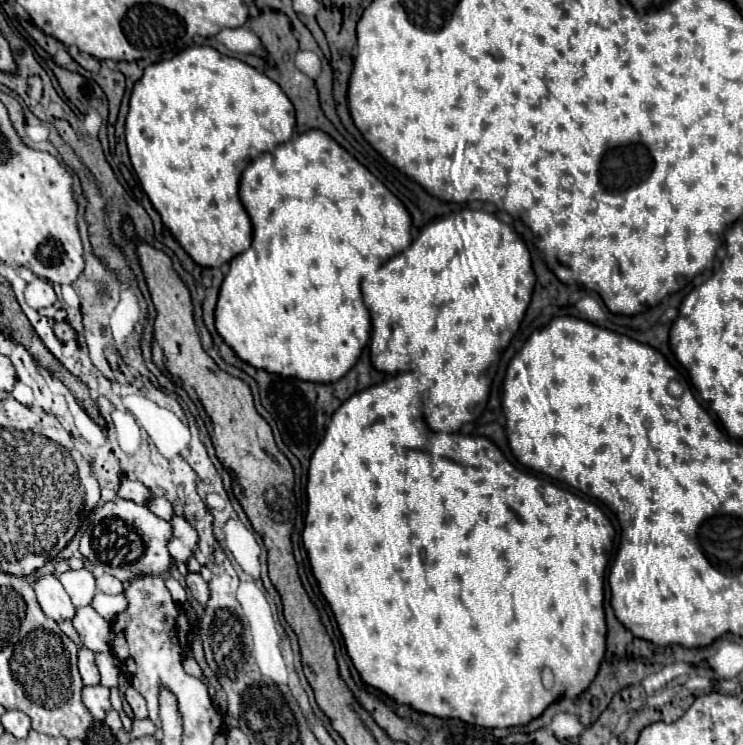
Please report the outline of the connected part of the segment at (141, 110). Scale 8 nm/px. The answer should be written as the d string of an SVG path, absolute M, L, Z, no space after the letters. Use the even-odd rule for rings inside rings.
M192 47L144 69L142 79L134 85L126 119L130 161L162 223L198 265L222 267L250 247L252 221L238 197L240 175L248 160L286 143L294 133L294 125L294 105L278 83L248 63L222 55L212 47Z

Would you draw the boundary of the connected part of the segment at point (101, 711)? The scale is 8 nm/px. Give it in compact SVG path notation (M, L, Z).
M102 685L84 687L82 701L84 701L84 705L88 707L88 711L92 713L92 717L96 721L104 721L106 711L112 709L112 705L110 705L110 689L102 687Z

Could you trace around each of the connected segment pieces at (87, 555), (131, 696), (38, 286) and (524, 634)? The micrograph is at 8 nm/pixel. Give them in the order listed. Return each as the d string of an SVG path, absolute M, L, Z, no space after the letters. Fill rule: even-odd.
M116 499L94 509L90 523L82 531L80 553L90 565L102 565L106 573L118 577L122 583L138 575L162 575L172 569L168 541L172 539L172 525L156 517L146 505L128 499Z
M132 685L126 689L126 701L130 703L130 707L132 707L136 719L146 719L146 717L148 717L148 711L146 711L146 699L144 699Z
M36 279L26 287L26 301L34 309L50 307L50 305L56 303L56 293L54 293L54 289L52 289L52 285L48 281Z
M398 373L384 383L352 395L338 407L322 443L310 459L306 495L308 513L302 539L310 557L312 573L334 611L348 655L364 683L422 713L454 717L488 729L526 725L542 715L554 699L578 697L588 689L604 657L604 571L608 565L604 547L614 541L614 525L598 505L516 469L488 437L434 433L426 425L424 387L414 373ZM546 667L554 675L554 691L546 691L542 685L542 669Z

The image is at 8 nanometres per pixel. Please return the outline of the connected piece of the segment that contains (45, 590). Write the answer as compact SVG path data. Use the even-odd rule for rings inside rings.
M44 575L34 581L34 591L38 597L38 603L42 611L54 619L56 623L60 621L72 621L76 615L76 607L70 601L70 595L64 591L60 581L54 575Z

